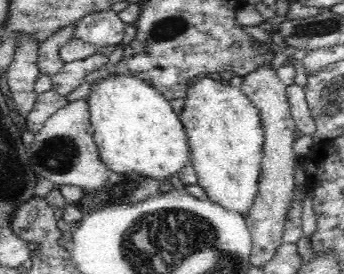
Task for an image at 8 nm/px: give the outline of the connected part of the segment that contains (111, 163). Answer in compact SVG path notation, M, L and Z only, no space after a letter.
M111 73L106 79L93 83L87 99L89 119L93 126L93 136L95 136L98 153L109 171L123 173L123 175L135 173L135 176L151 177L151 179L165 183L171 177L177 177L181 169L187 163L191 163L187 134L185 134L179 114L173 110L171 101L165 99L155 87L151 87L146 81L130 75Z

